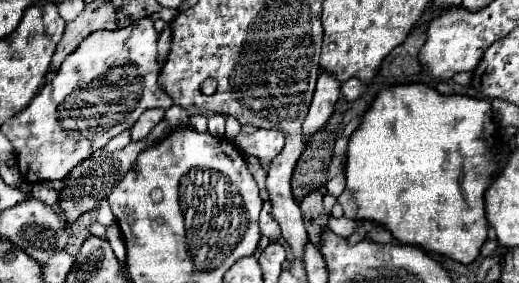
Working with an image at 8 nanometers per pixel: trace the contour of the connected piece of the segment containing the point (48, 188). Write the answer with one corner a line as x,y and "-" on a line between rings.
47,181
33,184
32,197
52,206
57,206
59,203
59,192

